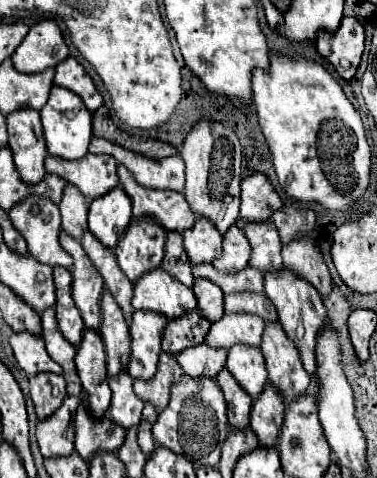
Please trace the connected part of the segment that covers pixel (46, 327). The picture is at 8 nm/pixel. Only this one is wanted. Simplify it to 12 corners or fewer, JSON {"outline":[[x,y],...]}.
{"outline":[[54,309],[42,313],[48,355],[64,369],[68,395],[82,395],[76,349],[62,337]]}

